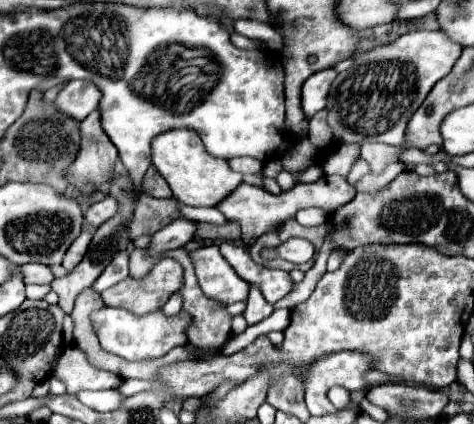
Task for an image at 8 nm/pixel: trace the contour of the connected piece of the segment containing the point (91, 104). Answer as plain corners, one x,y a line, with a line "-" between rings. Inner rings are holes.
73,80
57,94
53,104
55,108
59,108
59,112
81,122
99,106
99,94
101,92
95,86
91,86
91,82

